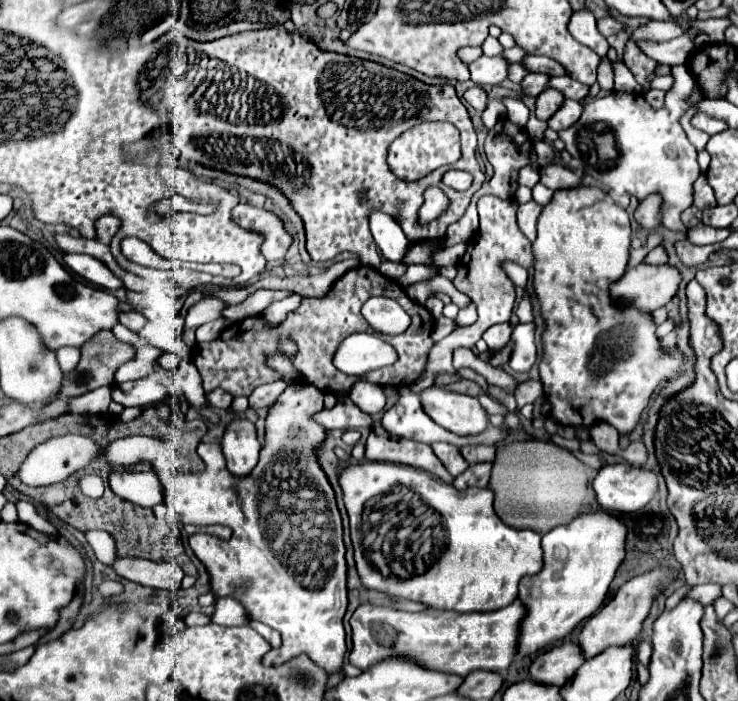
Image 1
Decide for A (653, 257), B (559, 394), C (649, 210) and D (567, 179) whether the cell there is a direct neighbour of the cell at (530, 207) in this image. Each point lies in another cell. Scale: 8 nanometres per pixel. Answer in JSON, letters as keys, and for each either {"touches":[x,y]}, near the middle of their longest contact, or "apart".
{"A":"apart","B":{"touches":[536,225]},"C":"apart","D":"apart"}

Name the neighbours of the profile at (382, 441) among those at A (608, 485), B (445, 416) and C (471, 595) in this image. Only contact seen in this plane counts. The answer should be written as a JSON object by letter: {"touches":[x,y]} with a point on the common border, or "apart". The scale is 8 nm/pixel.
{"A":"apart","B":"apart","C":{"touches":[411,467]}}

